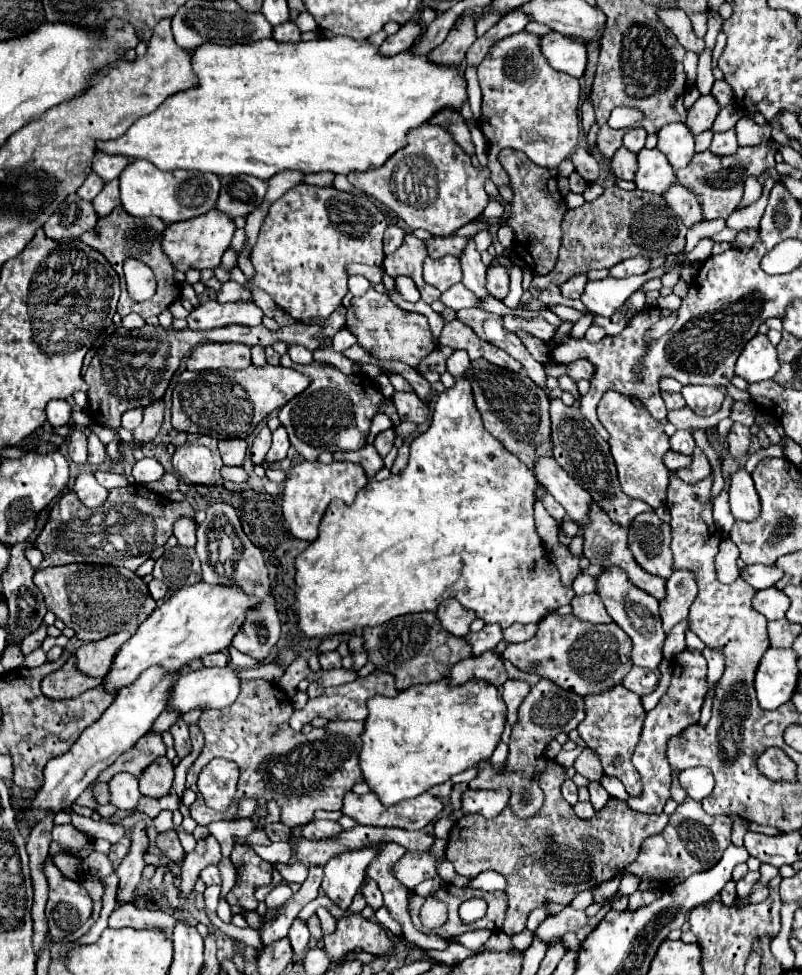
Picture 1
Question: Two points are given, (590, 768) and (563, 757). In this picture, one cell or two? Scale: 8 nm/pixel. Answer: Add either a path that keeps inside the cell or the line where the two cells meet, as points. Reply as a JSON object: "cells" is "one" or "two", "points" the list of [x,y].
{"cells":"two","points":[[573,766],[573,763],[577,760],[577,757],[581,755],[585,747]]}

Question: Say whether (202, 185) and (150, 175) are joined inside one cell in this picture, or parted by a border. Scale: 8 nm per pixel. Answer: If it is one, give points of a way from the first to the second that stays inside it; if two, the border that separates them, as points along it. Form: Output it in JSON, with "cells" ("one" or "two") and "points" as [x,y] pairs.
{"cells":"one","points":[[175,184]]}

